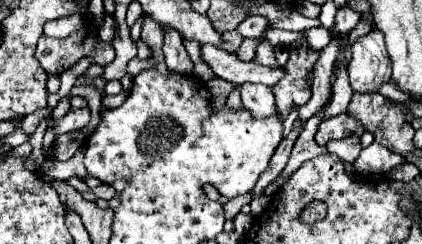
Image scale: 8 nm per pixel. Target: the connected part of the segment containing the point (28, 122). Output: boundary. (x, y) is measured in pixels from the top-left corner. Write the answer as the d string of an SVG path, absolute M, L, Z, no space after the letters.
M51 107L41 109L41 111L35 113L35 115L23 117L23 131L25 131L25 133L33 133L33 131L39 127L39 123L41 123L43 119L47 119L47 117L51 117Z

